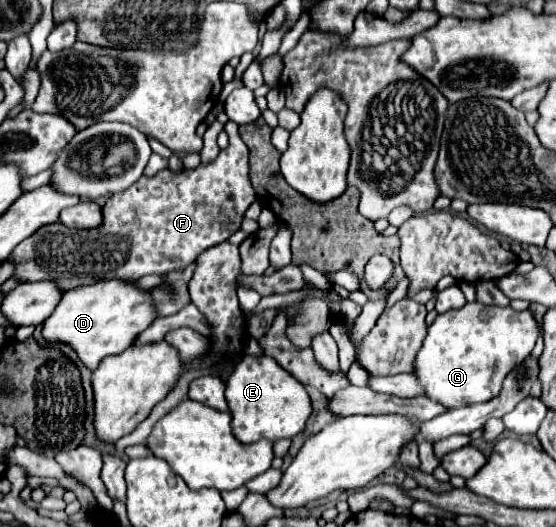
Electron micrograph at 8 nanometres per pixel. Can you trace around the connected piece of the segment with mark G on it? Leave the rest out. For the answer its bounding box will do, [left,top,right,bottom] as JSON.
[413,303,539,409]

